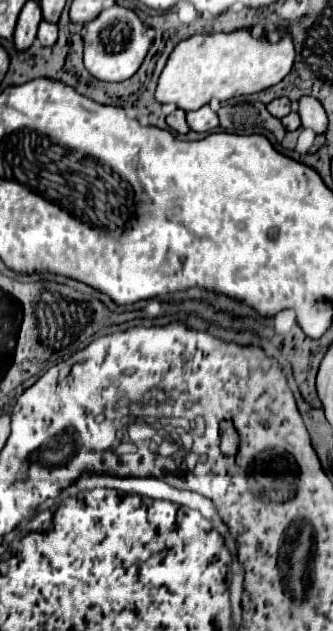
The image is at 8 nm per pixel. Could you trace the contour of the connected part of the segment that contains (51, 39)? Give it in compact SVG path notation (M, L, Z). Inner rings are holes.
M42 21L38 27L38 41L48 47L48 45L54 45L56 39L58 39L58 25Z

